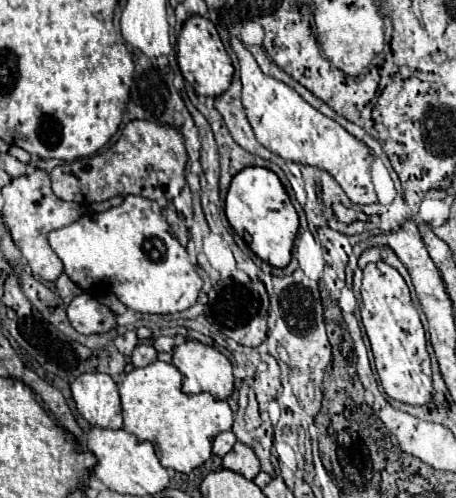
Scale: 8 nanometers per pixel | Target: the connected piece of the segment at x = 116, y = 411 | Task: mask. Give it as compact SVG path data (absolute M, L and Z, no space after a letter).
M106 373L78 375L70 385L80 415L94 427L122 427L118 385Z

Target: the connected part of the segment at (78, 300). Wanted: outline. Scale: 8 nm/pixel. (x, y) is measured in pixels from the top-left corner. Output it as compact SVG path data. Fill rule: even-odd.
M80 293L72 299L72 303L66 309L70 325L84 335L94 335L94 333L106 333L116 325L114 313L98 303L92 295Z

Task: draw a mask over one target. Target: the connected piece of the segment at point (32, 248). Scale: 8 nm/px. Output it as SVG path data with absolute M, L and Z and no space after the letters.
M40 169L12 179L6 187L2 187L2 195L6 201L4 209L2 209L4 223L10 231L16 247L20 249L22 257L30 265L32 273L42 281L56 281L60 277L60 273L64 271L64 265L58 259L58 255L52 251L52 247L48 245L46 235L52 229L60 229L60 227L74 223L82 215L80 205L58 199L50 189L48 173L40 171Z

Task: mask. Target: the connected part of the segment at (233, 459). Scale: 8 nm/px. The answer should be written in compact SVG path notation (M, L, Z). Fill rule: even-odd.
M236 441L232 451L222 459L222 467L240 473L246 479L254 479L260 471L260 461L258 461L258 457L254 455L254 451L250 447Z

